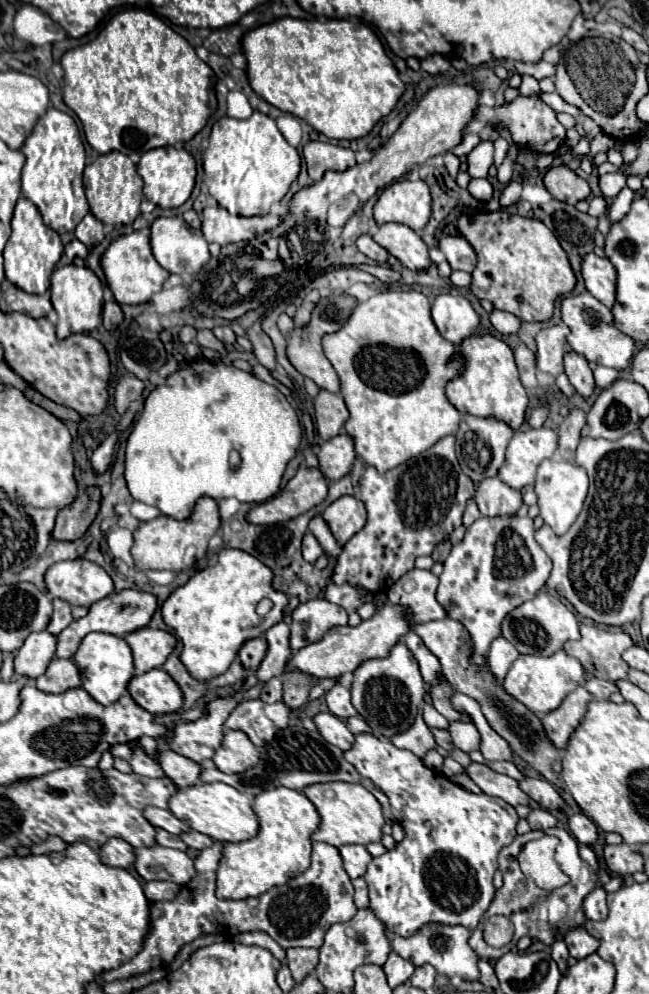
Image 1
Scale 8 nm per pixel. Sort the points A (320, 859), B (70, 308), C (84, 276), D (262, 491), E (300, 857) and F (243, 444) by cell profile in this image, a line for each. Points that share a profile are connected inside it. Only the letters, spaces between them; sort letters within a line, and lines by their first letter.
A
B C
D F
E

